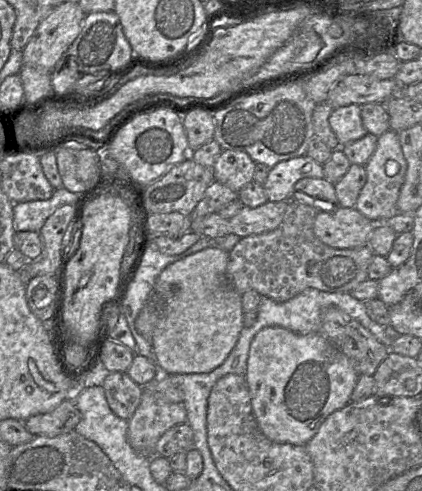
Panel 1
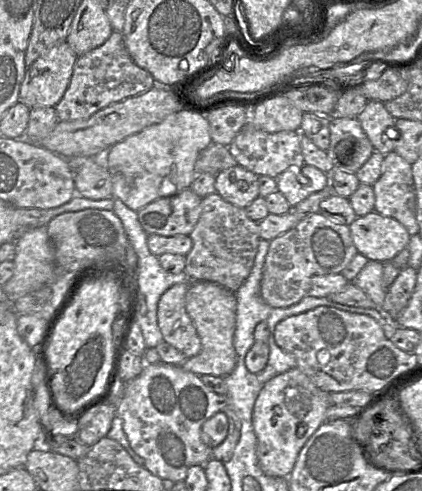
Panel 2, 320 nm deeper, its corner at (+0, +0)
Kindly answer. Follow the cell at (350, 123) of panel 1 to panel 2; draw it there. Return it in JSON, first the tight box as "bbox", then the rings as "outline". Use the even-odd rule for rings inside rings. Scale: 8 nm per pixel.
{"bbox":[326,117,374,173],"outline":[[[329,117],[330,144],[326,150],[333,167],[355,173],[374,149],[356,117]]]}

